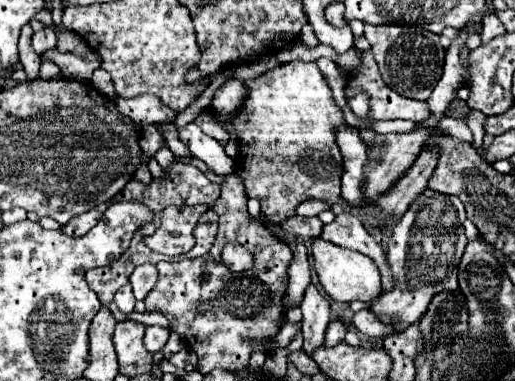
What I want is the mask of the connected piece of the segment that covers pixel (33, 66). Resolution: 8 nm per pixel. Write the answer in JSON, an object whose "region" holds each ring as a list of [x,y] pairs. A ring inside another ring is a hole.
{"region":[[[27,23],[21,30],[18,42],[20,63],[31,81],[39,78],[39,70],[42,63],[41,57],[36,54],[31,46],[31,37],[33,34],[31,25]]]}

